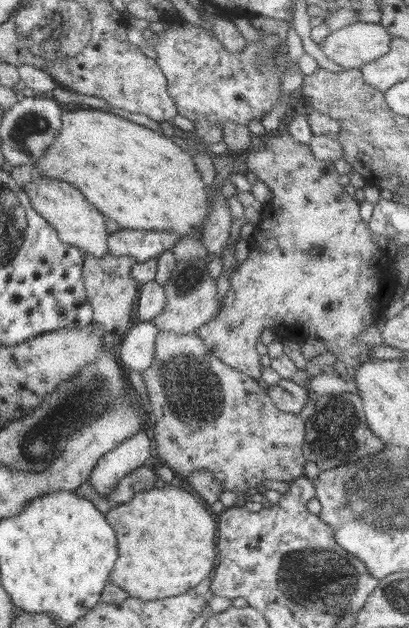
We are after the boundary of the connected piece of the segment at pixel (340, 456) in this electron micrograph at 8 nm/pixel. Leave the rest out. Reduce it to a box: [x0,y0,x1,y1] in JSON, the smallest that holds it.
[302,392,384,470]

